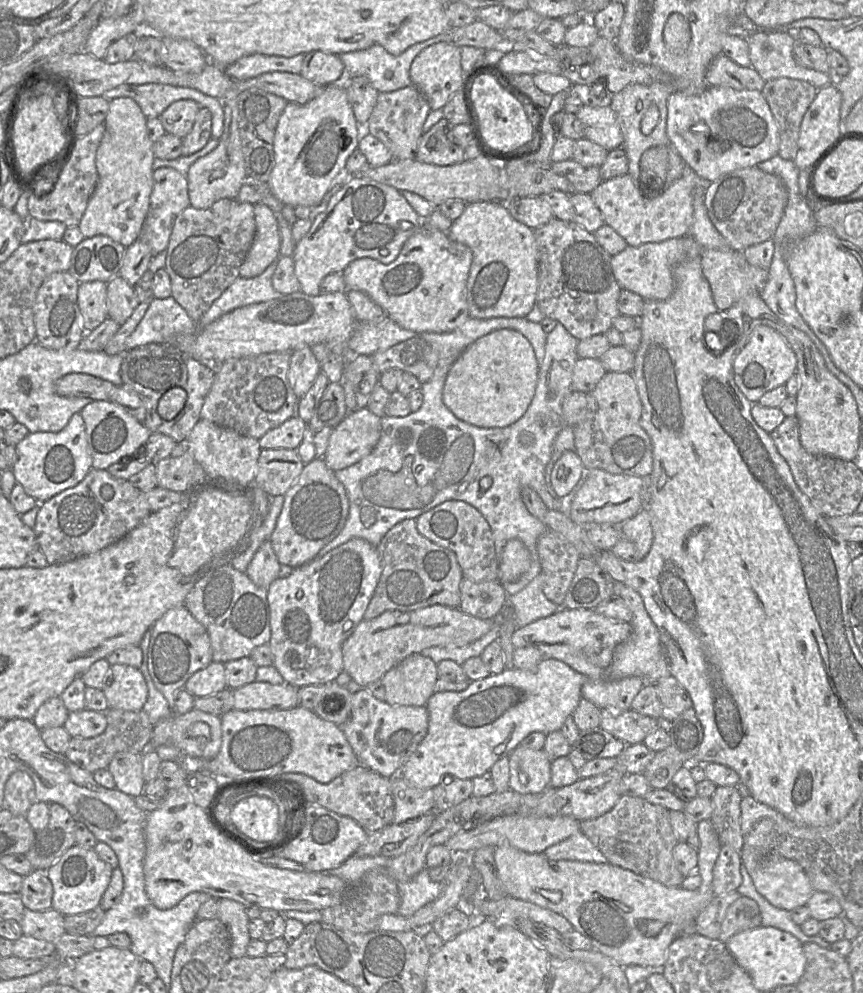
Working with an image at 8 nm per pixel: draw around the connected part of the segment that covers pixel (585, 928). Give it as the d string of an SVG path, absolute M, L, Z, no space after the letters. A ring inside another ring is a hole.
M710 819L698 822L697 832L700 839L697 872L700 874L702 882L696 890L666 887L650 878L642 877L609 862L554 861L548 859L545 853L531 854L510 845L496 847L494 849L494 860L499 879L507 896L534 903L563 916L571 923L574 930L591 941L593 950L610 957L621 967L639 965L663 968L667 960L669 946L683 934L684 929L695 924L700 912L715 896L712 888L713 868L722 844ZM649 920L658 920L664 923L663 929L655 937L647 937L639 930L640 922Z

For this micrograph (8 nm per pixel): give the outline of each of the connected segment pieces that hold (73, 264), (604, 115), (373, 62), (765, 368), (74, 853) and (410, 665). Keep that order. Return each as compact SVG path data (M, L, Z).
M105 235L85 238L74 247L68 272L79 282L109 282L118 275L126 247Z
M609 104L598 107L583 105L576 116L585 127L585 137L610 151L622 147L624 136L615 111Z
M452 29L450 31L439 34L428 40L416 43L407 48L400 55L392 55L385 48L379 44L370 46L364 50L345 52L337 54L345 66L345 77L354 78L358 76L365 76L370 81L371 85L378 92L392 92L401 88L412 85L410 78L410 67L414 58L425 48L438 42L452 42Z
M765 325L753 329L749 340L733 363L734 382L752 404L757 403L766 392L785 385L794 373L796 373L795 353L777 331Z
M74 845L46 871L53 885L52 909L67 916L86 913L100 906L112 872L113 868L100 859L94 849Z
M423 655L405 658L382 677L385 702L392 706L425 706L434 694L437 664Z

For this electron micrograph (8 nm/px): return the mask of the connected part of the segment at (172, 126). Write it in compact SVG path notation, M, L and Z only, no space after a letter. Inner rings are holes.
M178 100L170 104L159 119L166 133L183 139L192 130L199 109L194 100Z

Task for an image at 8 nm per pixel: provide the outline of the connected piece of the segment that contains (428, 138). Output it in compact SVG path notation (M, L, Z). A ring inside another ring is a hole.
M443 117L428 132L423 133L418 143L415 159L438 166L464 161L464 149L458 145L454 137L453 126Z

